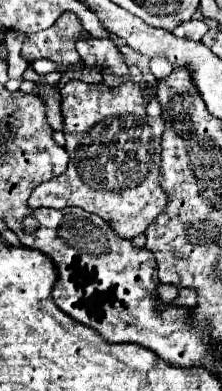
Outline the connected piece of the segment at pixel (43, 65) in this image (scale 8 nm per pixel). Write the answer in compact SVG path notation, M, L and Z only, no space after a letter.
M40 59L36 60L33 63L31 63L34 70L41 75L46 75L53 71L60 71L60 69L65 69L65 71L68 70L67 67L61 67L53 63L52 61L48 59Z

